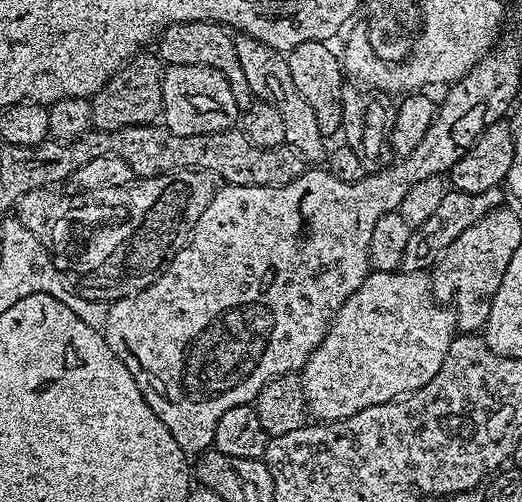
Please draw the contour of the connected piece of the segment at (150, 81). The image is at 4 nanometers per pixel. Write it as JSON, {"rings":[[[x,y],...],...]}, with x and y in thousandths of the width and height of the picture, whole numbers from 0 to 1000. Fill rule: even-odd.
{"rings":[[[285,100],[264,104],[174,195],[178,255],[190,263],[218,263],[243,251],[295,245],[308,227],[310,141],[307,112]]]}

